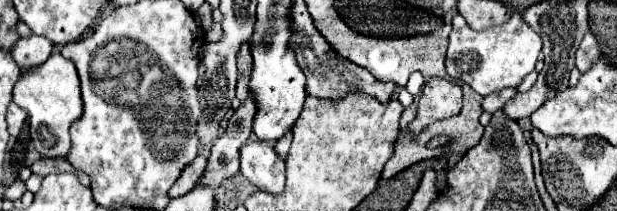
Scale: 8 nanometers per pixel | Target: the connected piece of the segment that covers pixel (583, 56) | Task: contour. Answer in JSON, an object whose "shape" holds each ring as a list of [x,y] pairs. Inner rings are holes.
{"shape":[[[588,31],[576,51],[576,67],[580,69],[580,73],[584,73],[586,69],[590,69],[592,61],[600,55],[600,47],[596,43],[596,37],[592,35],[592,31]]]}

